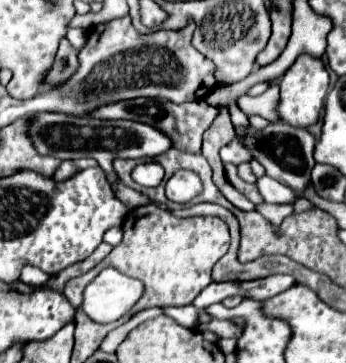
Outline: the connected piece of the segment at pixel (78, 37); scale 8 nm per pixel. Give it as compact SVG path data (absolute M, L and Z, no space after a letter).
M69 28L66 38L76 50L80 50L86 42L86 36L87 32L84 29Z

